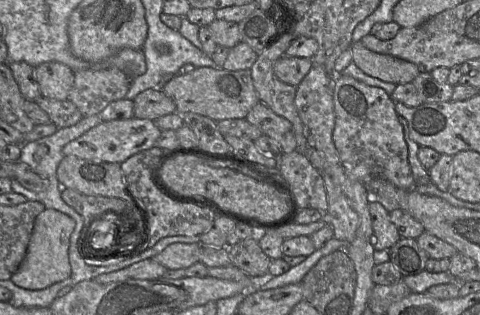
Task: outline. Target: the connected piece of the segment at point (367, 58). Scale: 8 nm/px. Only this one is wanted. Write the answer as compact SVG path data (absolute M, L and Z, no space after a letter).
M361 41L350 46L353 63L365 74L396 85L412 82L421 72L409 61L367 49Z

